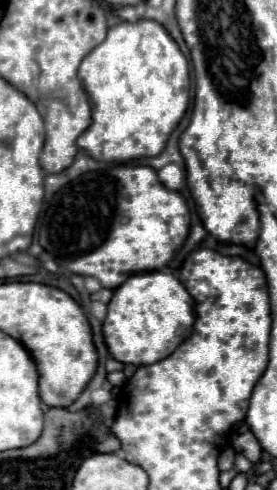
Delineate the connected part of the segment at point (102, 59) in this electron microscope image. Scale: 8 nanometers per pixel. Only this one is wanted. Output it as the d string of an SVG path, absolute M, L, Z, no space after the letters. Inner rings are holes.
M136 20L120 22L108 30L106 40L96 46L80 64L78 76L84 84L86 94L94 104L94 122L86 134L78 138L78 146L86 150L92 158L104 162L128 162L144 156L158 156L170 132L182 120L188 100L190 100L190 70L188 60L180 52L174 38L156 20Z

